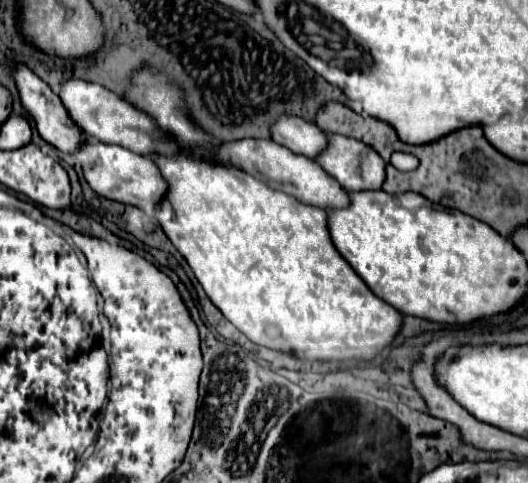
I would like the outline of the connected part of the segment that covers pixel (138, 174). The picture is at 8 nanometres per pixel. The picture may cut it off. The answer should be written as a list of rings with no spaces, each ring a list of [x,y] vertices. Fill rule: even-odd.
[[[85,141],[79,151],[79,161],[85,173],[85,179],[93,187],[95,193],[101,197],[135,205],[139,209],[155,209],[159,201],[167,195],[167,183],[155,163],[151,163],[149,157],[135,155],[119,145],[105,145],[105,143],[93,143]]]

